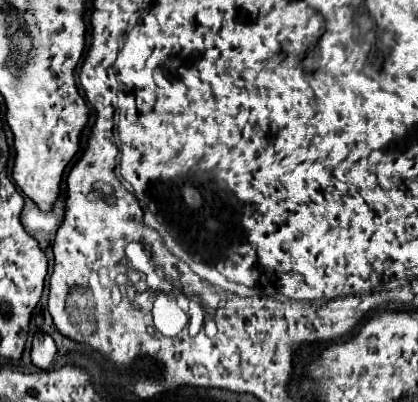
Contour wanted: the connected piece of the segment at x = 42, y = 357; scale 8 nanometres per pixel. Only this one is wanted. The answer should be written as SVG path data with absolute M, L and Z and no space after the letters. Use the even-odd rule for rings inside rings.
M36 333L32 339L32 363L40 369L48 369L56 355L54 339L48 333Z

